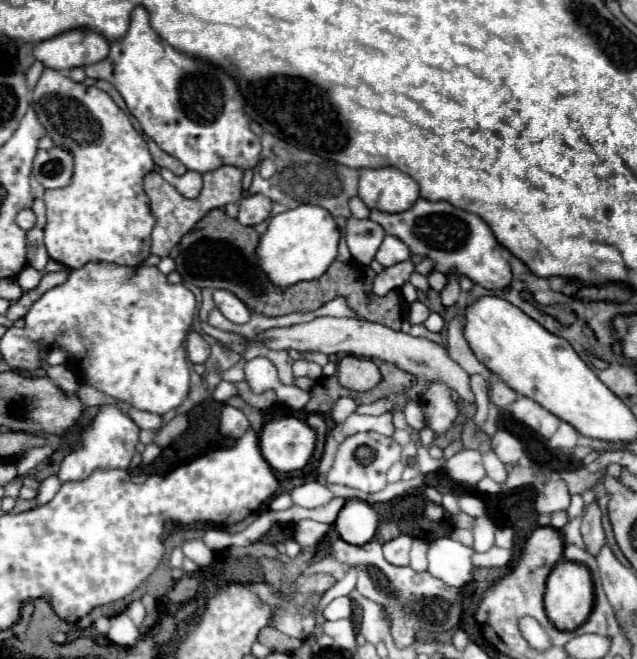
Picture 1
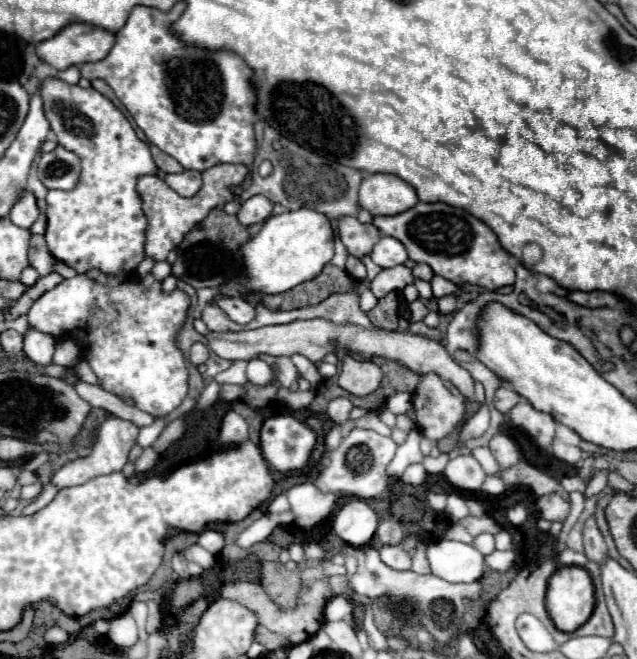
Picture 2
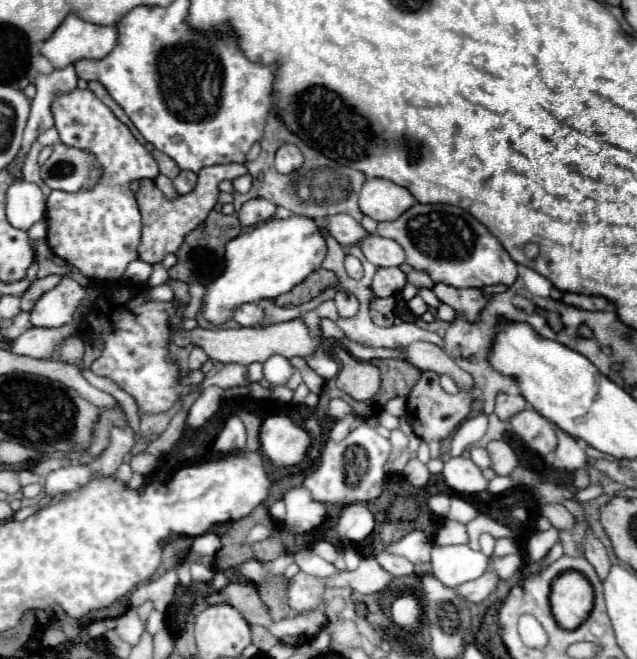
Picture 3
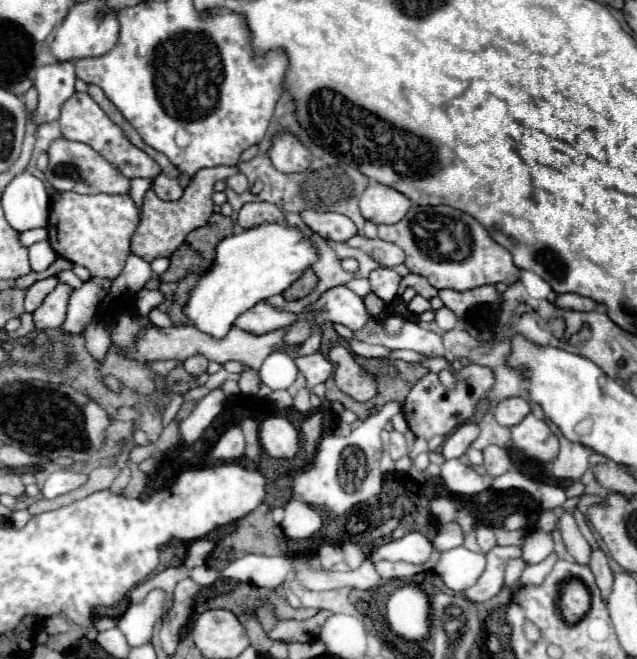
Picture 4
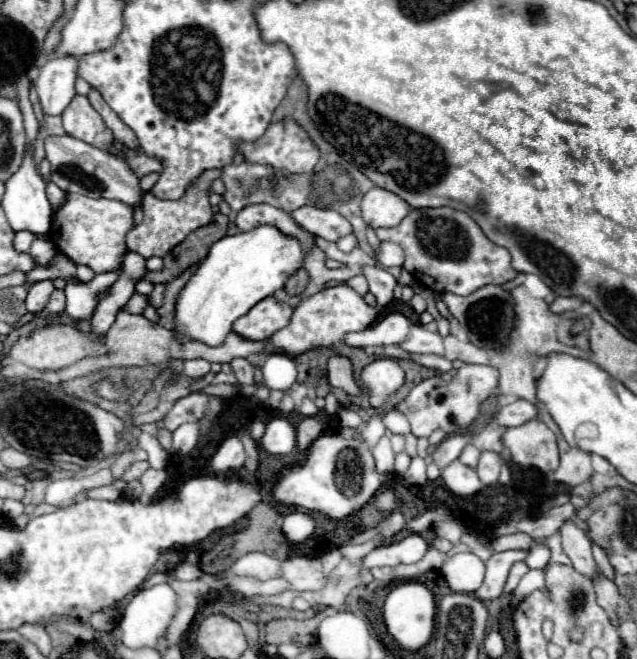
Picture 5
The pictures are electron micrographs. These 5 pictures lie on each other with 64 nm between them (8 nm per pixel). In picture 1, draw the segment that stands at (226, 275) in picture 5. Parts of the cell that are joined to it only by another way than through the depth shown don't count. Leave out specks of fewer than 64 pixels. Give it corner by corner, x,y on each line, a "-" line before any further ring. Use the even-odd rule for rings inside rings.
300,204
294,210
286,210
272,218
268,230
262,234
256,254
260,256
260,266
268,272
268,278
274,284
290,286
300,280
320,278
328,266
338,256
340,230
334,216
316,204

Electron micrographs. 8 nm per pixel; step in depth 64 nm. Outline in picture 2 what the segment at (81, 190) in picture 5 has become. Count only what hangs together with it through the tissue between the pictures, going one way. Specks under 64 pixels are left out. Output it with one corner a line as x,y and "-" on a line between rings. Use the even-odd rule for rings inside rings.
56,146
52,152
40,154
40,160
36,162
36,170
38,170
38,178
46,188
70,190
78,182
80,158
74,152

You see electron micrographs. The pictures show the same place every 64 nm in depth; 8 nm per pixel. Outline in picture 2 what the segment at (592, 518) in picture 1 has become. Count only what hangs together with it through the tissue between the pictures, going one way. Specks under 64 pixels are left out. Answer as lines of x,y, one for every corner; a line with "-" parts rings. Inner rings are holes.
590,516
586,522
584,522
584,554
594,560
596,564
600,564
600,560
604,560
604,556
608,556
606,552
606,544
604,544
604,536
602,532
598,530
596,526
596,518

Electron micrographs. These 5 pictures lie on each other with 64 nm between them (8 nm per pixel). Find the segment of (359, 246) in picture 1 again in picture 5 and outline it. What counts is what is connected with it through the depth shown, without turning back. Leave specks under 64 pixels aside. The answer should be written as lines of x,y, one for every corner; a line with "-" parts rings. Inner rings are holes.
302,206
292,214
292,218
304,230
308,230
310,234
314,234
318,238
324,238
324,240
336,242
338,238
352,234
352,224
334,210

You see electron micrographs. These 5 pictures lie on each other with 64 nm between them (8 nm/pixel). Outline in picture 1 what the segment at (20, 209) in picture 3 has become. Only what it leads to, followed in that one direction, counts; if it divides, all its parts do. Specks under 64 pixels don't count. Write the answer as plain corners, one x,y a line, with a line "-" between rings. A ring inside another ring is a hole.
22,210
16,220
18,220
18,226
20,226
22,230
30,230
30,228
34,228
34,224
36,224
36,216
34,216
32,210

